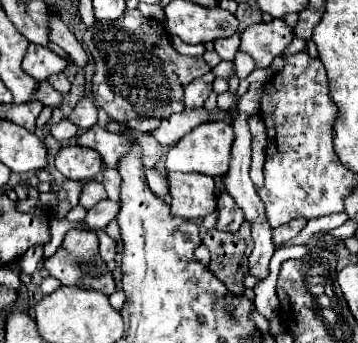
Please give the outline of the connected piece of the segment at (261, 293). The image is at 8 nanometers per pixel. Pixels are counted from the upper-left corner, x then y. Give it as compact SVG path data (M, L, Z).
M273 257L271 259L271 275L263 283L257 283L253 287L253 291L255 291L255 301L253 303L265 319L271 319L271 317L279 315L279 299L275 295L275 277L279 273L279 265L281 265L281 259Z

